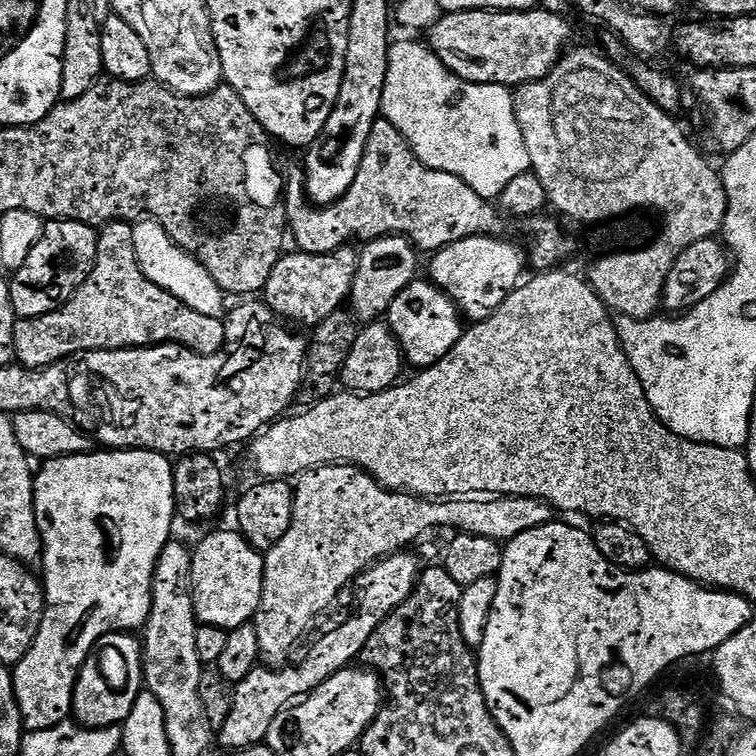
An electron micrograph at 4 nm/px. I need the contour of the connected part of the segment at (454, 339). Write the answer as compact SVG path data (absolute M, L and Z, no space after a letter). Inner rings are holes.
M424 278L413 280L398 298L388 307L386 323L400 343L400 351L413 369L420 370L429 364L436 364L444 356L452 351L462 335L460 328L461 313L458 311L452 299L441 292L435 284Z

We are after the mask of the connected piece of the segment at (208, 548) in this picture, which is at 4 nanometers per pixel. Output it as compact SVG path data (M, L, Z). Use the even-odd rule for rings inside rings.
M239 531L212 532L192 552L190 591L200 624L231 630L243 628L256 615L262 587L262 560Z

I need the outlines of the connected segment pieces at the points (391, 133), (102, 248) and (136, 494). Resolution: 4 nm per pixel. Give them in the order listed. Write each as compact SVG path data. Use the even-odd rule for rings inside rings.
M383 118L377 120L370 130L368 145L362 158L362 166L354 178L354 186L342 199L327 206L313 206L304 191L304 173L287 173L286 203L288 205L288 223L290 236L296 239L295 247L310 254L326 254L351 245L352 240L367 242L379 240L382 236L404 236L421 253L435 254L448 244L465 240L471 236L496 236L499 233L501 213L491 199L480 196L462 178L454 174L446 174L442 170L434 170L426 166L412 153L406 138Z
M117 222L105 224L99 229L99 240L97 242L96 268L89 278L72 296L68 303L42 317L34 317L32 320L17 319L16 329L14 330L14 346L16 347L15 359L25 368L49 368L52 364L59 364L62 360L79 357L85 352L117 352L119 348L151 348L153 344L178 344L181 348L188 348L192 352L197 352L200 356L212 356L215 352L223 349L229 339L230 332L224 329L223 319L220 316L207 316L198 314L190 306L186 306L178 298L174 298L166 290L159 288L154 282L146 278L146 274L140 268L140 263L134 250L134 227L128 222Z
M93 450L82 456L59 456L53 460L43 461L44 468L35 473L34 502L36 503L36 518L40 535L42 537L42 565L44 564L44 576L42 572L42 587L44 589L44 610L40 617L40 629L22 662L18 662L11 669L12 693L16 695L16 705L20 707L22 724L32 734L39 734L47 728L55 728L60 720L60 679L64 671L71 664L80 666L89 659L91 650L95 644L99 645L104 637L113 634L132 634L143 629L148 623L148 616L152 612L152 579L156 573L156 563L162 554L162 550L170 542L168 536L172 532L172 519L177 519L176 495L174 494L173 461L165 453L150 452L147 450Z

